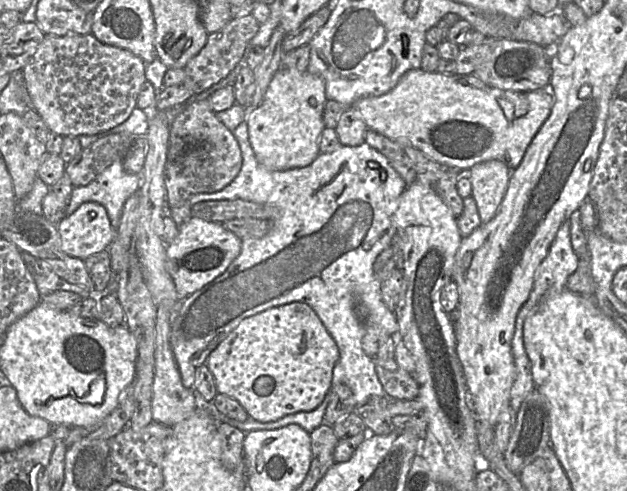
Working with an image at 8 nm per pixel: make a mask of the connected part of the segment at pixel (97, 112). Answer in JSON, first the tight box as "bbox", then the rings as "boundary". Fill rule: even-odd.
{"bbox":[22,34,146,136],"boundary":[[[92,34],[66,36],[46,35],[44,40],[39,44],[33,55],[30,57],[25,67],[22,69],[22,72],[25,87],[30,97],[33,109],[46,123],[49,130],[62,136],[80,136],[93,135],[101,131],[108,130],[128,119],[128,117],[136,107],[137,97],[140,92],[141,86],[146,81],[145,65],[146,64],[141,58],[137,57],[129,50],[104,44],[97,40]]]}

